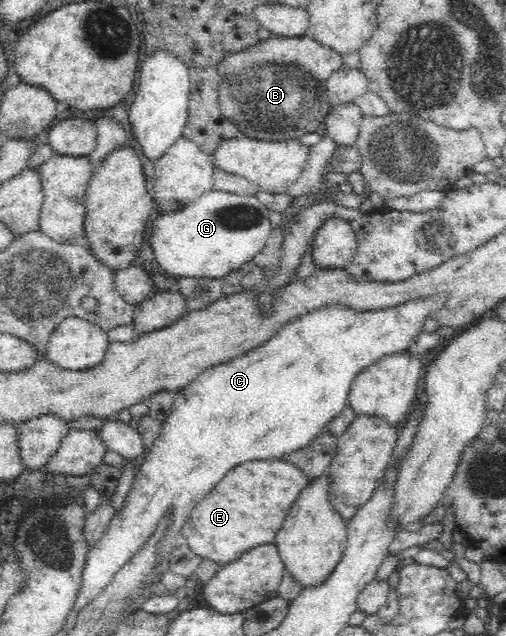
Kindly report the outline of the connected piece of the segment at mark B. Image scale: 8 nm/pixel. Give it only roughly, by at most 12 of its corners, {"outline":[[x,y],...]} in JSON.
{"outline":[[272,36],[219,64],[240,135],[321,131],[339,53]]}

